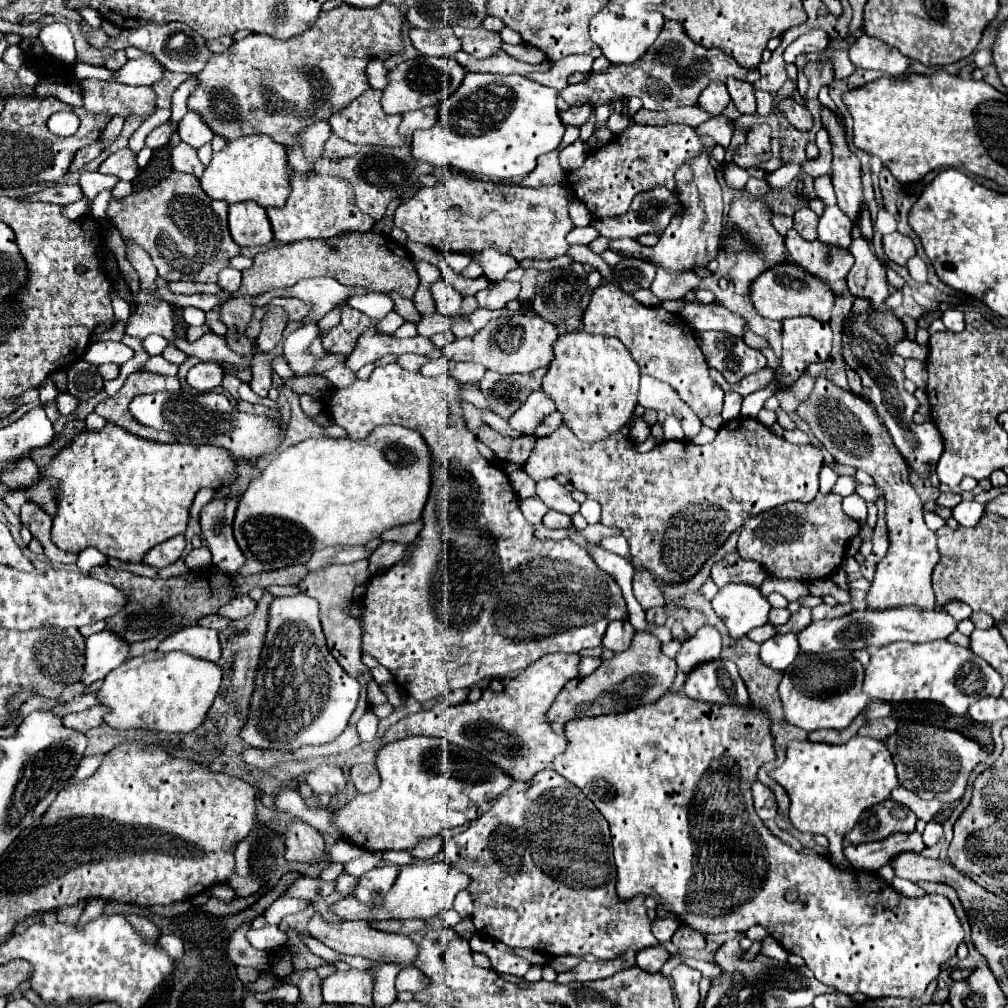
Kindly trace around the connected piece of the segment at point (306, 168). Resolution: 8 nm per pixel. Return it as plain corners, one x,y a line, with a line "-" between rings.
325,120
317,122
315,126
309,126
309,130
299,134
297,148
289,148
289,166
293,174
307,176
315,172
313,166
321,158
323,144
327,142
329,136
331,136
331,126

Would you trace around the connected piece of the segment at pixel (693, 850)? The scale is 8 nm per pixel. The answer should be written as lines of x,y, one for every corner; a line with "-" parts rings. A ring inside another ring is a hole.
665,694
659,702
655,702
655,704
647,704
647,706
639,706
639,708
635,708
635,710
629,710
629,712
623,712
623,714
605,714
605,716
593,716
593,718
579,718
579,720
575,720
575,722
567,722
567,730
565,730
565,738
567,738
567,742
569,742
569,748
559,756
559,758
555,758
555,762
551,764
551,768
553,770
557,770
559,774
563,774
569,782
573,782
597,808
599,808
599,812
605,816
605,820
609,822
609,828
611,828
611,846
613,846
613,858
615,858
615,868
617,868
617,884
615,884
615,892
617,892
617,896
621,898
621,900
631,900
631,898
635,898
635,896
639,896
639,894
643,894
643,896
651,896
645,899
645,906
647,909
655,909
657,904
659,906
663,906
665,910
669,910
669,912
673,912
679,920
683,920
687,926
691,926
691,928
695,928
695,930
699,930
699,932
703,932
703,934
723,934
723,932
745,932
749,926
755,926
755,924
759,924
759,926
763,926
763,928
767,928
767,932
769,932
769,936
773,936
775,940
779,940
779,944
789,952
789,954
797,954
797,956
801,956
803,960
805,960
805,964
809,966
809,970
815,974
815,978
817,980
821,980
823,984
829,984
829,986
835,986
839,992
843,992
843,994
857,994
857,992
861,992
861,994
865,994
865,996
869,996
869,998
885,998
885,996
899,996
899,998
921,998
923,994
925,994
925,988
927,988
927,984
931,982
931,980
935,980
937,976
939,976
939,972
941,972
941,966
949,960
949,958
953,958
955,954
957,954
957,946
963,942
963,938
965,938
965,932
963,932
963,926
961,926
961,922
959,922
959,918
957,918
957,914
955,914
955,910
953,910
953,906
951,906
951,902
945,898
945,896
941,896
941,894
927,894
927,900
921,900
921,898
907,898
907,896
903,896
903,894
899,894
899,892
895,892
891,886
885,886
885,884
881,884
879,882
879,876
875,874
875,872
863,872
863,870
841,870
841,868
837,868
837,866
833,866
831,862
829,862
829,858
827,856
823,856
821,852
815,852
815,850
811,850
811,848
803,848
801,852
795,852
793,848
789,848
787,844
783,844
779,838
775,838
771,832
769,832
769,828
761,822
761,818
757,818
757,812
755,812
755,808
753,808
753,796
751,796
751,784
757,780
757,770
763,766
763,764
767,764
767,762
773,762
775,760
775,748
773,748
773,736
769,734
769,726
771,726
771,720
769,720
769,716
767,714
763,714
763,712
759,712
759,710
755,710
753,708
753,704
749,704
747,708
743,708
743,706
721,706
719,710
717,710
719,706
703,706
703,702
691,702
691,698
687,698
685,694
-
789,888
795,888
797,892
799,892
799,898
797,900
789,900
785,894
787,894
787,890

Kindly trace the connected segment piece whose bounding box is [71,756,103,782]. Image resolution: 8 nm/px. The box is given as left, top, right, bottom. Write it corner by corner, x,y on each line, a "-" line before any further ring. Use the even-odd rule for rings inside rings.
85,756
85,758
83,758
83,762
81,762
81,766
75,770
75,774
73,774
71,782
81,782
81,780
89,778
89,776
99,768
101,758
103,758
103,756

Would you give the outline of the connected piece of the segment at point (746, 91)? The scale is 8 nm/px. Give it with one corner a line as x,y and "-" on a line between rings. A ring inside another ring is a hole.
727,78
727,88
731,94
733,104
741,114
755,114
755,96
753,96
753,84
741,82
737,78

